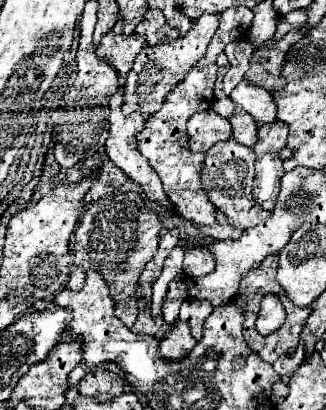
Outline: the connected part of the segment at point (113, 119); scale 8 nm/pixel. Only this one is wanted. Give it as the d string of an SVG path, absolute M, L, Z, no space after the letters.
M120 85L120 89L118 89L114 95L108 97L108 107L110 107L110 119L108 119L108 121L110 121L110 129L108 129L108 139L106 139L106 153L108 153L110 161L112 161L118 169L122 169L134 183L138 183L138 185L142 187L142 191L144 191L152 201L156 201L156 203L160 203L160 205L166 203L166 207L170 209L172 203L166 199L166 195L164 195L164 191L162 191L162 187L160 187L160 177L158 177L156 171L150 167L148 159L142 157L142 153L136 149L136 133L138 133L138 129L142 129L144 117L142 117L138 111L130 113L130 115L124 115L124 113L122 113L122 105L124 105L124 89L122 89L122 85Z

